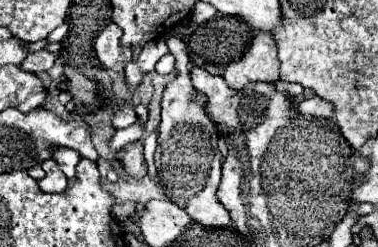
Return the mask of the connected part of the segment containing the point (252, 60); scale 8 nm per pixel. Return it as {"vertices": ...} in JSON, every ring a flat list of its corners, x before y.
{"vertices":[[256,33,242,59,230,63,224,81,232,89,244,89,252,81,278,81,278,49,270,33]]}

